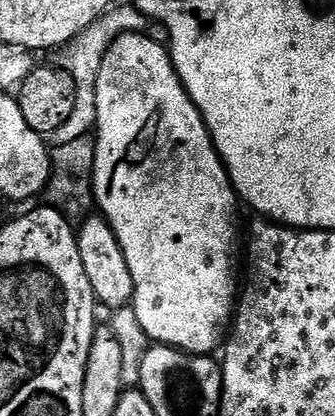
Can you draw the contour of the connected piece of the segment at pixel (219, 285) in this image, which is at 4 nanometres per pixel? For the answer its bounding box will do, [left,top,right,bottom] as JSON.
[93,30,241,356]

